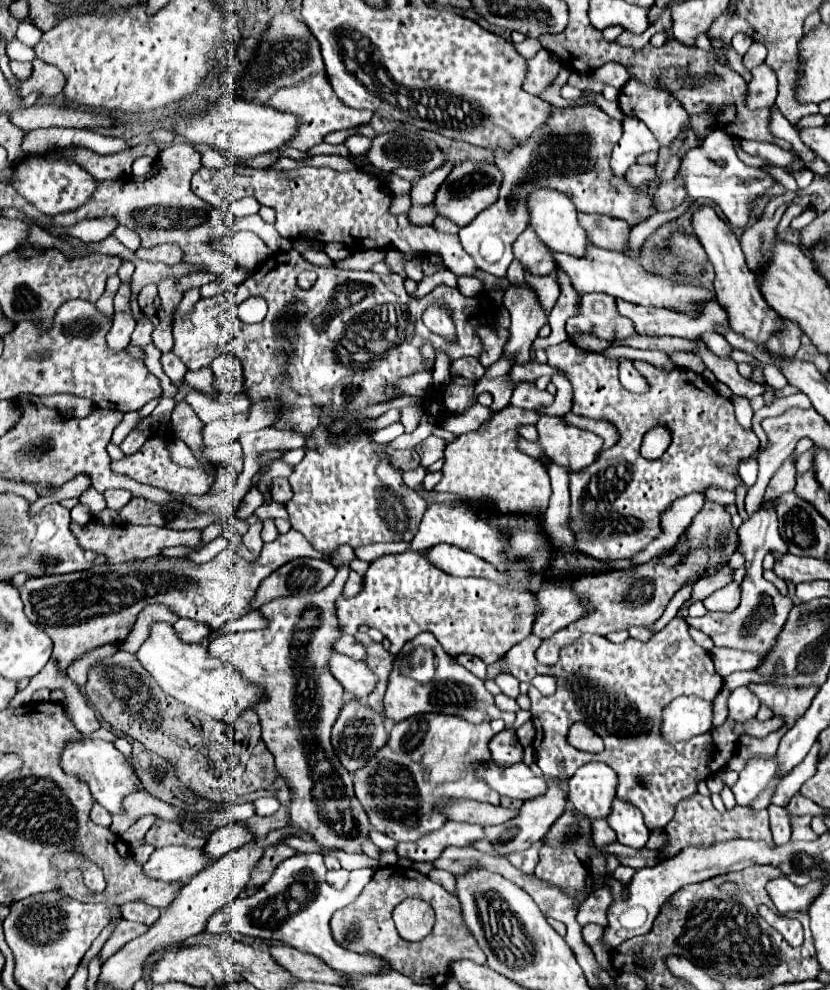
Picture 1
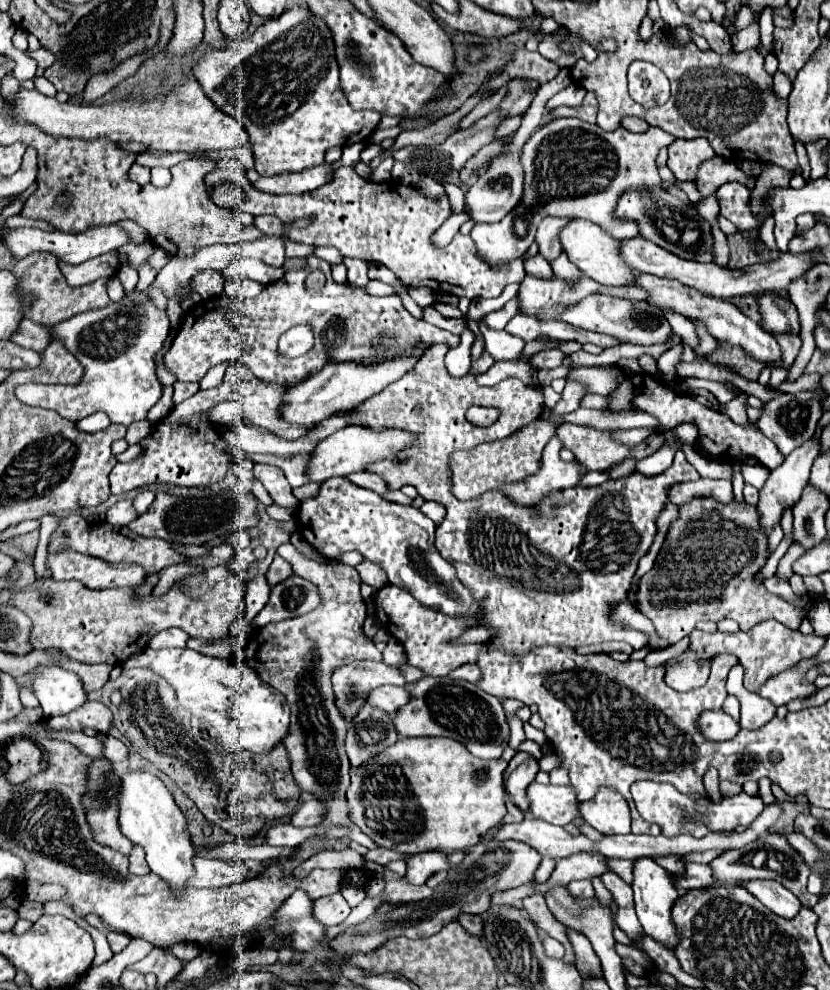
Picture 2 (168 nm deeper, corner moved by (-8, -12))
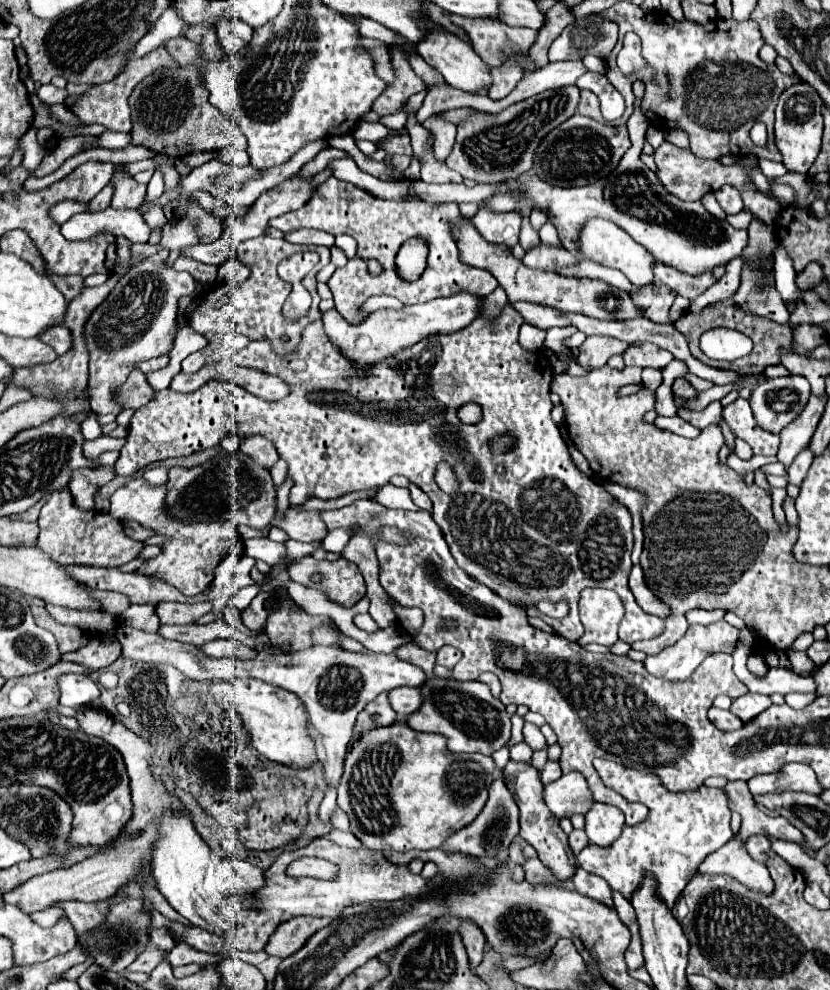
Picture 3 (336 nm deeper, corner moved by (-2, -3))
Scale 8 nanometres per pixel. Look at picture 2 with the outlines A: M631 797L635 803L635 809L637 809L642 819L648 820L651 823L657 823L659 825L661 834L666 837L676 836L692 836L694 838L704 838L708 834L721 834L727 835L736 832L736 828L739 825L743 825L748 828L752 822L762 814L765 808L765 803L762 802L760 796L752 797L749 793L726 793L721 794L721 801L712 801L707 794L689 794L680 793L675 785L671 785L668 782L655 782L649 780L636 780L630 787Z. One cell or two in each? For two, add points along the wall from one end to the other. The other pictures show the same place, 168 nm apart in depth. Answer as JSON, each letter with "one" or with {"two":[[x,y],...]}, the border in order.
{"A":"one"}

